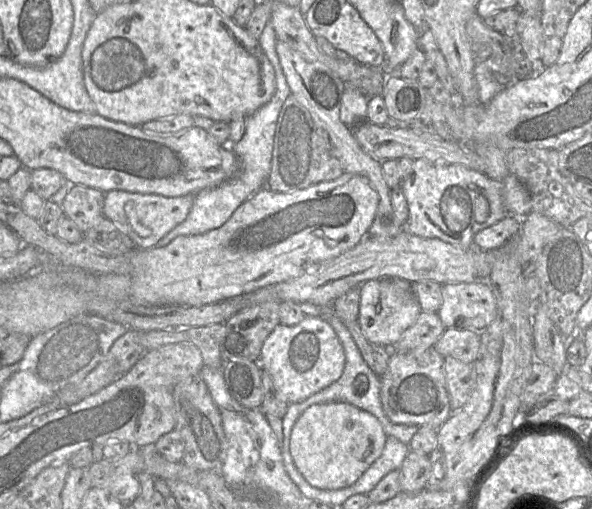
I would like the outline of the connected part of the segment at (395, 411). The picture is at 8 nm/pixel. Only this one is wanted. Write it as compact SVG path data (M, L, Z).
M434 347L410 352L391 351L387 368L380 378L380 401L392 423L438 429L450 417L444 357Z

